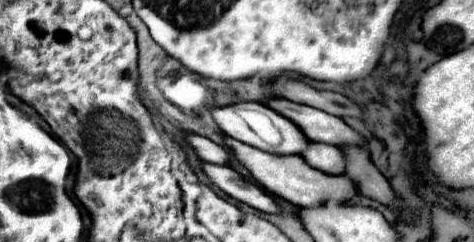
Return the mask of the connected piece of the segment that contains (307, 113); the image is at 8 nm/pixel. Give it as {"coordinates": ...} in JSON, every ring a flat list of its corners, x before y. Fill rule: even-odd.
{"coordinates":[[284,98,262,100,262,104,272,108,274,112,278,112,280,116,288,118,292,124,296,124,308,140,326,142,326,144,334,144,334,146,356,144,356,146,368,148,368,142,358,132,354,132,342,118,336,118,332,114,326,114,326,112,310,108,310,106,294,104]]}

